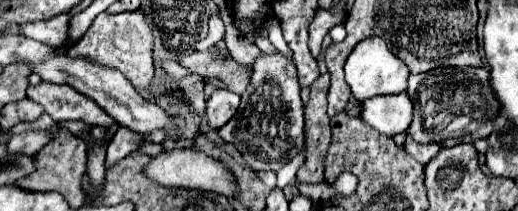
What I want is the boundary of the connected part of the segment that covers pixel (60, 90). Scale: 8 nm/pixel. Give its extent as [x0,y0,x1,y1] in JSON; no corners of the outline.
[26,82,114,126]

